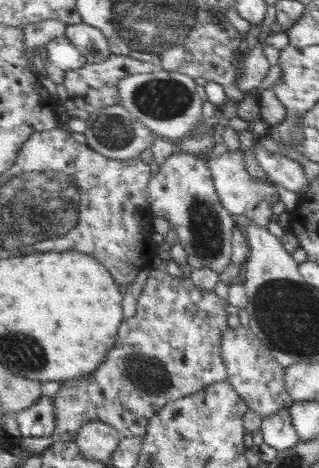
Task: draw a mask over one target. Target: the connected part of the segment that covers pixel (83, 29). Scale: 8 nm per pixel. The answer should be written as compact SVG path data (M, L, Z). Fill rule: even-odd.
M84 22L67 28L65 36L86 56L88 63L104 63L111 57L109 42L100 29Z

